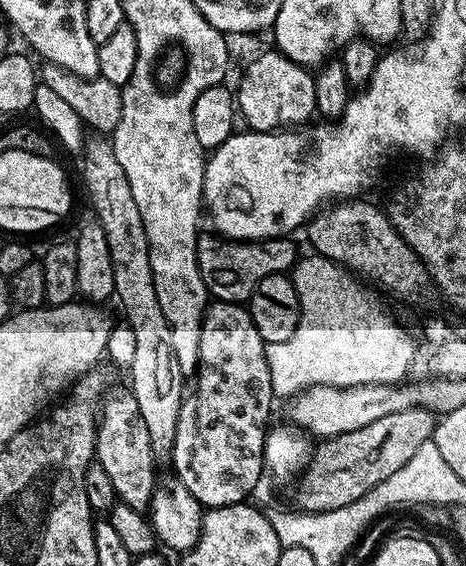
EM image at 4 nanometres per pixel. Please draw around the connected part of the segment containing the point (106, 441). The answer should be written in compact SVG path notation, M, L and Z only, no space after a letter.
M130 390L113 392L111 391L100 404L98 433L94 443L96 463L104 466L108 479L112 481L115 497L121 503L132 506L132 510L137 512L146 512L154 498L156 487L156 479L154 480L156 461L151 439L148 438L147 425L132 392Z

